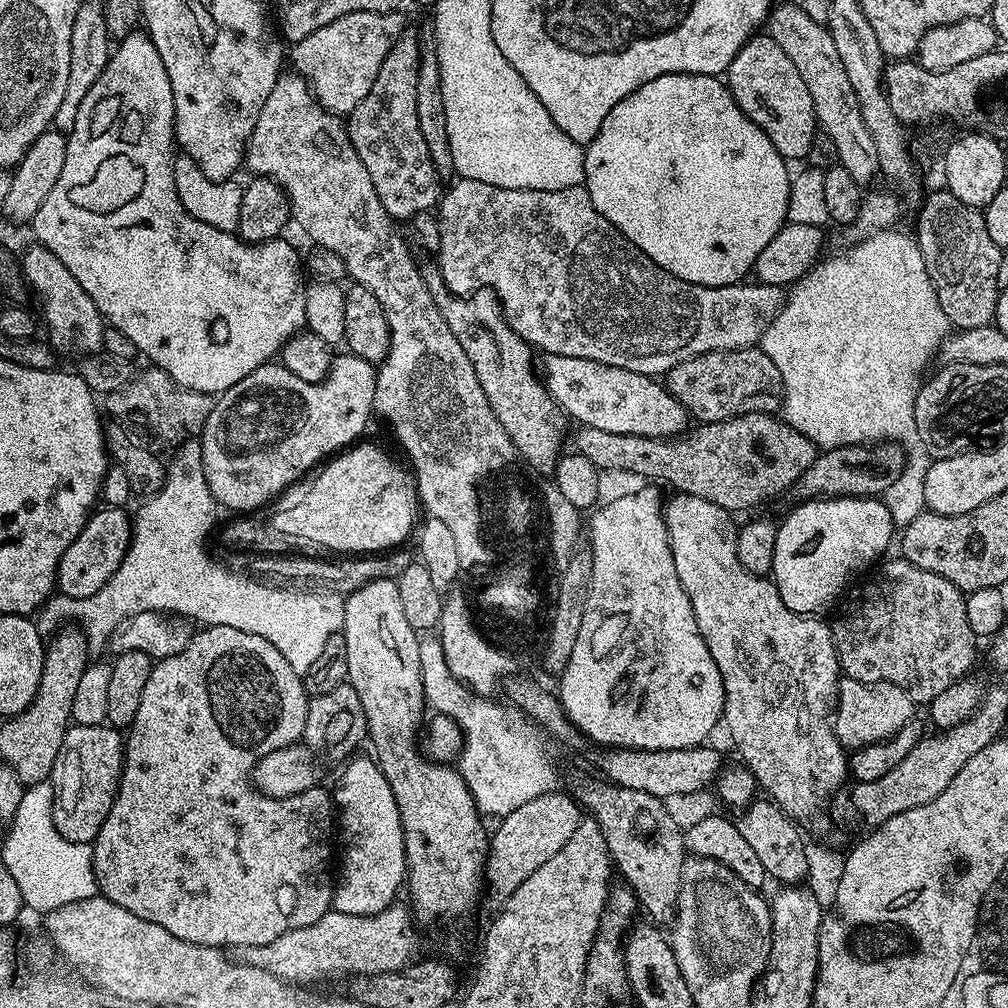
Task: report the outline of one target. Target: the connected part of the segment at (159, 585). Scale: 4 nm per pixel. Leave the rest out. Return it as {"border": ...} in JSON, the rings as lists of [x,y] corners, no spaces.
{"border":[[[193,438],[177,444],[171,456],[172,461],[167,461],[166,464],[163,486],[143,501],[144,505],[137,510],[136,516],[134,512],[132,541],[118,570],[110,574],[110,582],[106,582],[98,594],[90,594],[90,598],[70,598],[59,594],[49,596],[48,603],[38,613],[40,635],[51,637],[65,622],[75,622],[86,634],[89,649],[96,650],[104,648],[114,630],[131,615],[142,614],[143,611],[183,614],[189,621],[197,620],[197,625],[200,626],[221,624],[234,626],[234,630],[246,630],[246,634],[258,634],[274,645],[278,654],[282,654],[282,658],[286,658],[286,662],[290,662],[296,672],[303,673],[306,658],[320,653],[326,638],[343,629],[345,597],[334,592],[315,590],[291,592],[292,588],[288,586],[271,588],[271,583],[261,582],[251,575],[248,577],[240,572],[231,572],[208,560],[208,548],[204,543],[208,540],[208,531],[216,524],[218,505],[208,489],[199,439]]]}

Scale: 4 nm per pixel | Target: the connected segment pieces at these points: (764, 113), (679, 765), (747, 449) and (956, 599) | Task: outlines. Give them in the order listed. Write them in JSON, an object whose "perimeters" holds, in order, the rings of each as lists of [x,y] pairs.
{"perimeters":[[[[766,34],[753,35],[730,62],[726,83],[736,104],[763,130],[766,138],[774,142],[774,150],[778,150],[778,154],[782,154],[789,162],[803,161],[807,157],[810,142],[814,142],[818,131],[814,102],[810,98],[810,90],[806,90],[806,82],[802,82],[802,74],[798,74],[794,62],[790,62],[789,56],[782,51],[782,46],[778,46],[778,42],[774,42]]],[[[709,746],[686,750],[658,750],[640,752],[636,748],[617,748],[601,751],[600,768],[613,784],[630,790],[642,790],[667,801],[668,796],[692,796],[703,788],[711,789],[722,767],[720,756]]],[[[751,412],[726,418],[722,422],[697,423],[695,427],[689,427],[683,434],[671,438],[642,438],[638,434],[610,434],[606,430],[580,426],[575,429],[574,448],[581,456],[590,458],[600,471],[617,469],[621,474],[628,475],[629,472],[632,476],[645,476],[648,479],[645,481],[669,484],[676,488],[672,490],[677,493],[706,498],[706,502],[714,502],[714,506],[722,506],[733,514],[739,514],[743,508],[756,508],[782,495],[787,488],[791,489],[800,481],[802,474],[810,470],[818,455],[816,444],[810,442],[806,434],[798,434],[798,430],[771,412]]],[[[885,559],[867,577],[869,580],[849,602],[848,609],[836,621],[831,621],[836,657],[841,673],[847,679],[867,684],[877,684],[885,680],[894,686],[902,686],[902,690],[910,694],[917,706],[927,706],[934,698],[938,698],[938,694],[942,694],[942,690],[965,679],[971,673],[968,671],[976,660],[978,637],[974,630],[970,630],[970,622],[966,622],[965,593],[958,586],[954,586],[954,582],[950,582],[945,576],[914,566],[909,560],[895,559]]]]}

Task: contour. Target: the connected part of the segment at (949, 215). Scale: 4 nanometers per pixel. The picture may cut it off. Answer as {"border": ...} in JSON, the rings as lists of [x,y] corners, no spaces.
{"border":[[[946,190],[932,192],[916,216],[914,235],[922,250],[922,262],[926,262],[926,274],[930,274],[930,282],[934,282],[938,303],[949,325],[963,330],[992,324],[1000,293],[997,275],[1002,250],[994,246],[986,231],[983,211],[958,202],[958,198]]]}

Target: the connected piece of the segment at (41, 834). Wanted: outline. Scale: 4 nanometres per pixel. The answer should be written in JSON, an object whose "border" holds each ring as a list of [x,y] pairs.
{"border":[[[48,782],[27,785],[22,794],[22,803],[7,825],[8,833],[4,836],[2,866],[10,870],[14,882],[18,882],[25,905],[39,914],[77,904],[98,892],[91,847],[67,841],[58,832],[52,817],[53,806],[54,794]]]}

